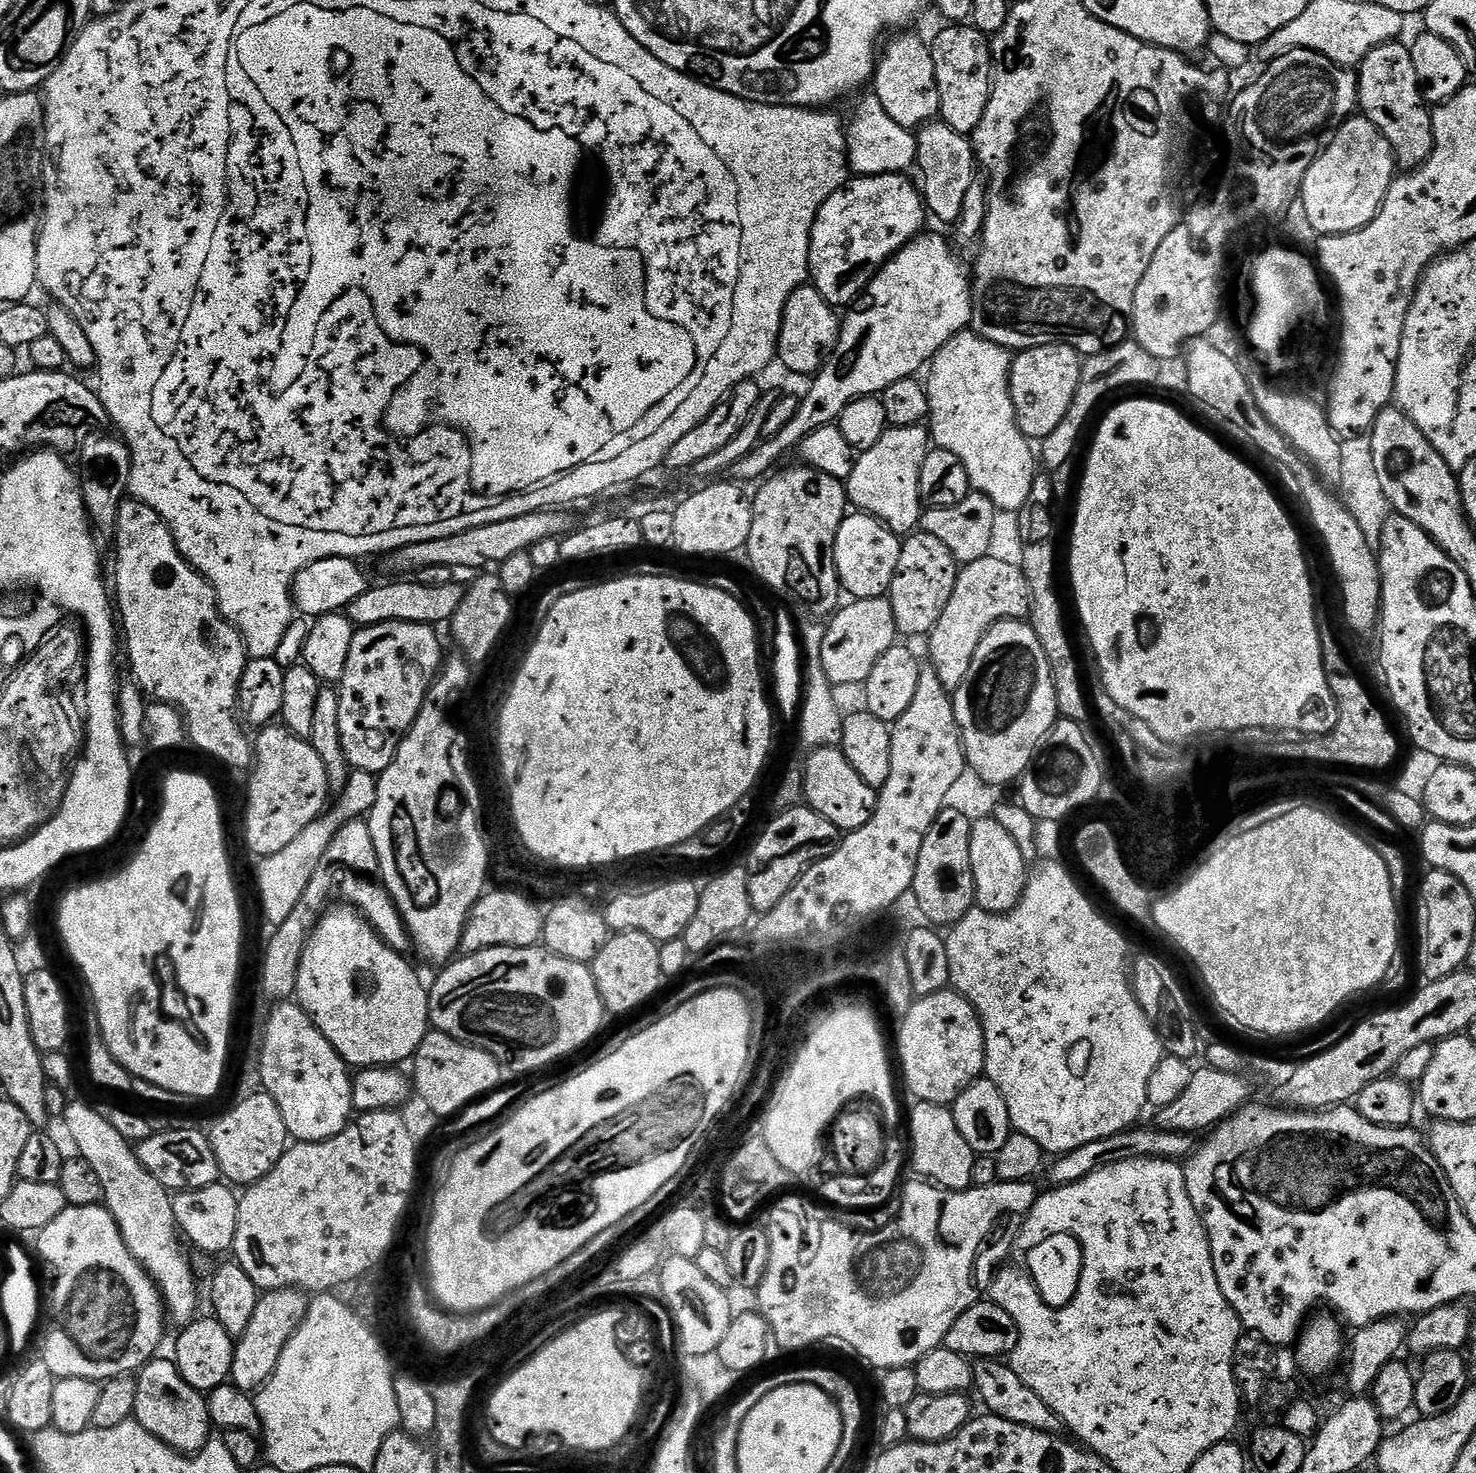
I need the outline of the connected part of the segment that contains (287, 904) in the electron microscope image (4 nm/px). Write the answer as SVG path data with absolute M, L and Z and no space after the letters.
M349 771L344 791L335 797L334 803L318 817L298 838L294 838L278 854L270 854L259 861L256 868L256 888L260 891L260 908L272 926L278 926L290 918L294 906L302 902L302 894L306 894L306 886L310 886L310 878L320 869L322 858L326 858L326 850L330 850L330 842L338 834L342 826L352 820L367 817L378 798L378 779L371 772Z

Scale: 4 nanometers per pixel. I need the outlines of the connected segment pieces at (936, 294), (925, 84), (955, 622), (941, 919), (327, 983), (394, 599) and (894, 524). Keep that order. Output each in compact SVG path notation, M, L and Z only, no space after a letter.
M915 236L901 252L896 252L889 260L876 271L876 276L862 295L855 301L852 313L843 317L838 328L836 346L831 356L824 361L824 367L811 377L812 385L808 393L802 396L797 406L797 412L790 422L778 430L776 436L761 439L755 450L746 454L742 462L738 462L731 471L737 481L765 479L777 467L776 463L787 452L795 453L800 444L814 430L825 428L828 424L836 424L840 419L842 410L850 402L860 400L863 396L879 397L887 388L894 386L894 382L911 380L917 375L920 367L927 365L950 338L959 332L965 331L972 323L972 285L970 272L956 261L952 248L940 236Z
M896 34L888 45L883 45L882 55L874 69L874 93L890 118L894 118L899 126L911 130L919 130L931 124L940 115L940 99L938 98L938 82L934 74L934 58L932 49L923 44L916 36Z
M996 555L978 558L978 562L965 564L957 571L954 594L950 594L942 618L938 618L927 637L931 667L942 678L942 686L950 690L962 686L982 638L999 620L1024 620L1032 611L1032 591L1023 567Z
M943 808L934 818L918 858L914 874L912 892L917 895L918 903L932 926L951 926L963 916L969 915L976 904L976 883L970 862L970 834L973 821L958 810Z
M332 906L320 917L320 922L312 932L312 937L308 940L308 945L304 948L302 962L298 966L298 986L296 987L295 999L298 1001L305 1014L312 1019L317 1030L327 1038L330 1046L344 1060L345 1064L353 1069L361 1068L383 1068L385 1066L400 1066L403 1060L411 1061L416 1055L418 1046L422 1038L430 1031L430 1021L428 1018L428 988L420 981L420 976L404 961L405 957L396 952L384 941L384 938L376 933L375 928L368 923L367 919L355 907L343 906L336 908Z
M396 582L400 584L380 584L369 586L366 594L358 598L346 610L346 615L353 625L369 628L382 622L397 620L411 624L430 624L440 626L440 623L451 621L452 615L462 606L462 598L466 591L465 585L453 582L446 586L422 586L415 582Z
M915 424L905 428L889 427L874 442L870 450L859 453L856 458L856 465L846 481L848 503L853 509L864 512L867 516L873 516L882 521L891 532L897 534L911 534L920 526L920 514L922 505L920 502L920 471L922 462L926 462L930 451L930 432L927 427Z

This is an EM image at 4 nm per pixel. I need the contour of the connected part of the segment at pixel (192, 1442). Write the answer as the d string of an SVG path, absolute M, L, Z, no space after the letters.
M153 1358L140 1369L135 1377L136 1401L134 1418L154 1438L166 1442L175 1452L195 1454L206 1446L214 1428L208 1419L208 1402L205 1393L194 1390L182 1378L171 1359Z

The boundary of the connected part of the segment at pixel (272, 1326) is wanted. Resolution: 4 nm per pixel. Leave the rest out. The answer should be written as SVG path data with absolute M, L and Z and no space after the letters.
M280 1288L276 1292L264 1292L259 1297L257 1309L246 1332L235 1341L236 1353L232 1363L231 1383L242 1391L252 1394L264 1387L278 1366L278 1358L298 1330L308 1313L309 1297L294 1288Z

